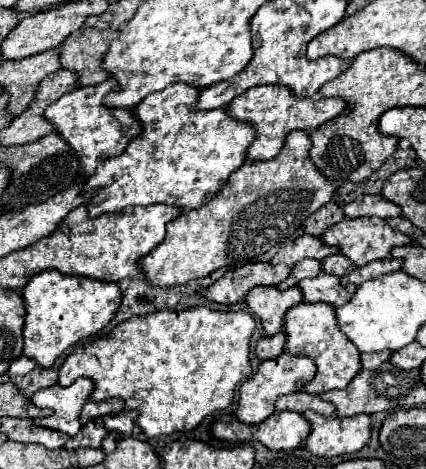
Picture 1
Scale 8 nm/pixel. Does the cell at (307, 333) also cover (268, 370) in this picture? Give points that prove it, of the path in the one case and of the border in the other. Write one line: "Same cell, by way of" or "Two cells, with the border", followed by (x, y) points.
Two cells, with the border (283, 353), (308, 357), (316, 365), (315, 376), (306, 383), (300, 382), (297, 385), (297, 391)

